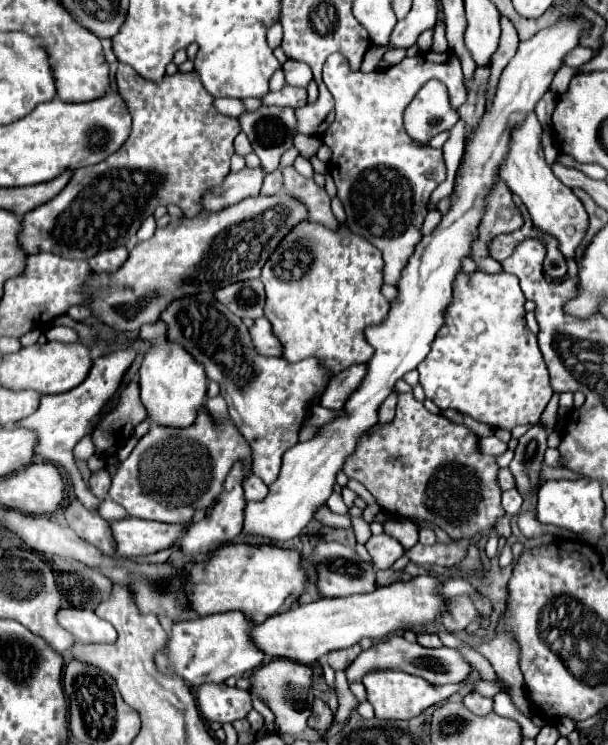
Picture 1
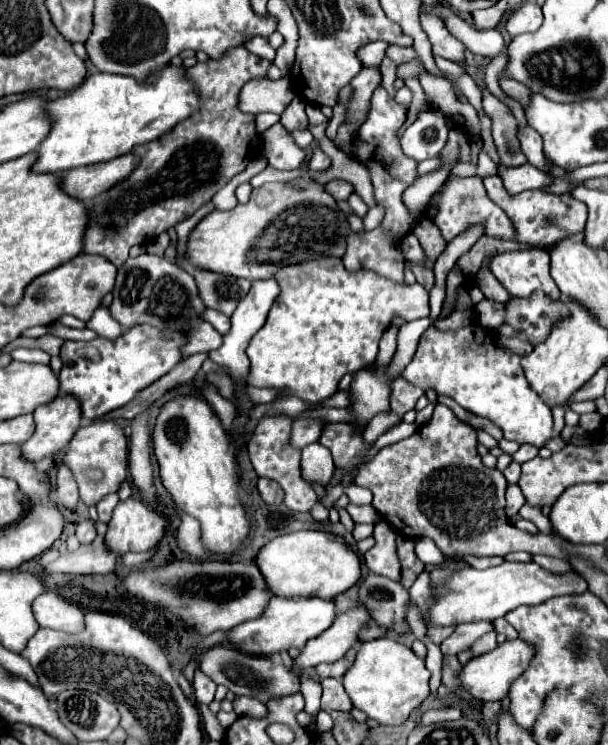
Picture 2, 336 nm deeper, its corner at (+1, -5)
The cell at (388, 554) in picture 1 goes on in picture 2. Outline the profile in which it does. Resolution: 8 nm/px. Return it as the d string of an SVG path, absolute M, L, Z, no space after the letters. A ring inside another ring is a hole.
M380 520L374 524L374 538L376 544L364 554L366 566L378 574L386 576L390 580L400 580L400 560L396 554L396 530L386 520Z

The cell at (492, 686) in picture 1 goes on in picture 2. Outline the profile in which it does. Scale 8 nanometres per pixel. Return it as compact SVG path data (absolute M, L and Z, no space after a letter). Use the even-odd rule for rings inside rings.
M390 636L362 642L352 668L342 676L342 684L354 704L384 726L402 724L414 708L418 708L430 692L430 672L424 658L418 658L412 648L396 642Z

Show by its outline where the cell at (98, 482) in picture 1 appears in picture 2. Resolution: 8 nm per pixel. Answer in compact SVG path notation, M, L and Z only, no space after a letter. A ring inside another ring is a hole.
M86 520L86 522L80 522L76 526L76 538L80 544L92 544L92 540L96 538L96 530L94 530L94 522L92 520Z

